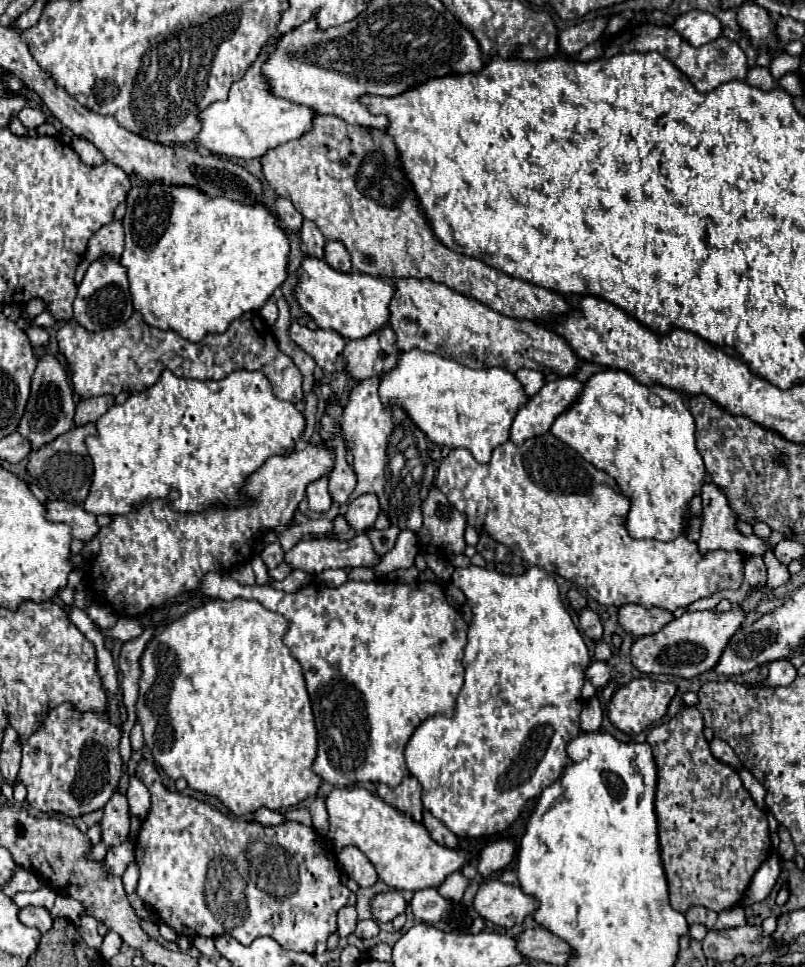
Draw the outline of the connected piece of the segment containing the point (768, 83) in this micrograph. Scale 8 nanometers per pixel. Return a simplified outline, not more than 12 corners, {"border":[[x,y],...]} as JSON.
{"border":[[753,67],[747,83],[765,91],[779,87],[767,67]]}

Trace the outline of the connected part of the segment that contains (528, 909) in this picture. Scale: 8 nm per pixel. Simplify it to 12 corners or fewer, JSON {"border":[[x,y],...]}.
{"border":[[483,881],[473,909],[501,927],[523,923],[539,903],[517,885]]}

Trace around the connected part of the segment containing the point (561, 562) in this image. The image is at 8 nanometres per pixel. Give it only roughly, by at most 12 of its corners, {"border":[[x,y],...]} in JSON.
{"border":[[551,433],[435,485],[601,605],[737,591],[747,555],[633,539],[629,497]]}

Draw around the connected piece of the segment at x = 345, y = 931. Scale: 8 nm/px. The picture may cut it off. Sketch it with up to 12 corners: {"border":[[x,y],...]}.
{"border":[[343,907],[337,915],[337,933],[347,937],[355,931],[357,911]]}

